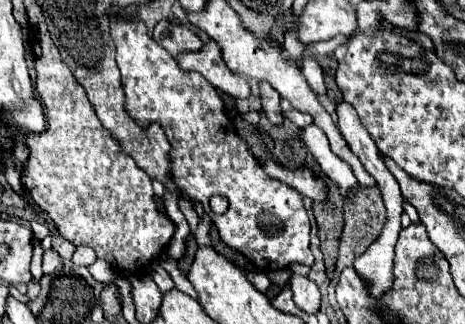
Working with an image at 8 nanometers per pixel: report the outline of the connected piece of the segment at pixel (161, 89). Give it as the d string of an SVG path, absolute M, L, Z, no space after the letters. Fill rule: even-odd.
M112 16L110 30L116 44L116 62L122 72L122 88L126 94L124 110L144 130L150 124L160 124L164 128L168 142L172 144L170 158L172 158L172 172L178 186L186 192L190 200L198 200L204 206L204 212L218 226L222 242L242 252L262 272L282 270L290 266L292 262L310 266L314 262L314 256L310 252L310 220L302 202L302 194L290 188L288 184L276 178L270 178L264 172L262 164L252 156L248 144L236 134L232 120L224 114L224 100L220 98L218 90L210 86L198 72L178 70L176 60L170 54L166 54L166 50L162 50L162 46L158 46L148 36L146 24L140 20L140 16L134 16L134 18ZM212 194L222 194L230 200L230 208L224 216L218 216L210 210L208 200Z

